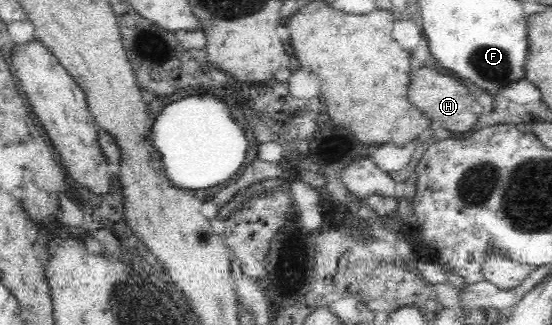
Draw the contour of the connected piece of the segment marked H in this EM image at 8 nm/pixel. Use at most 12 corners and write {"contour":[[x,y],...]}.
{"contour":[[416,69],[410,102],[450,132],[478,122],[476,99],[438,69]]}

